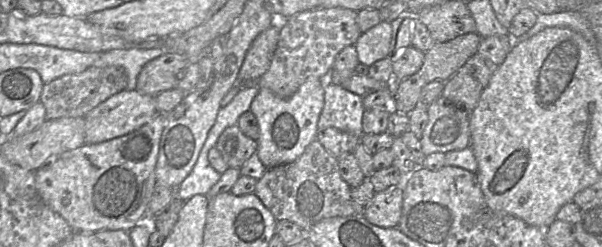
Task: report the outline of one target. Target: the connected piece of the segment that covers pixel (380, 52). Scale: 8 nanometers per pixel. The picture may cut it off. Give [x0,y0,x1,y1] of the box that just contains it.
[354,21,392,66]

